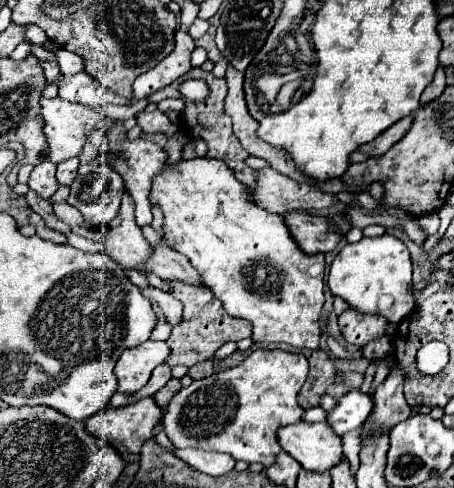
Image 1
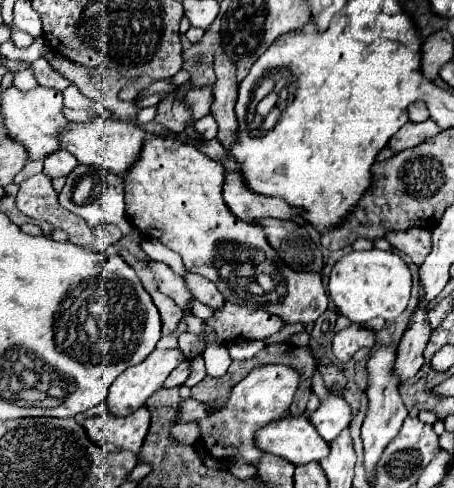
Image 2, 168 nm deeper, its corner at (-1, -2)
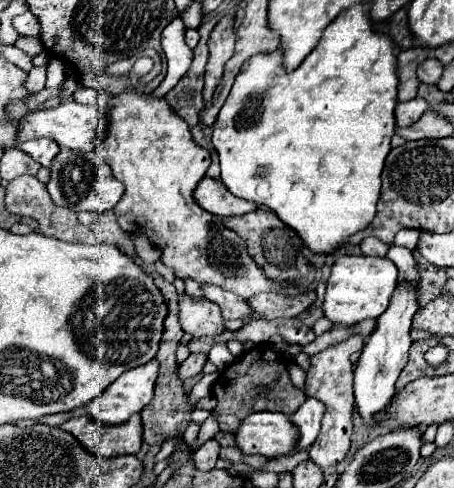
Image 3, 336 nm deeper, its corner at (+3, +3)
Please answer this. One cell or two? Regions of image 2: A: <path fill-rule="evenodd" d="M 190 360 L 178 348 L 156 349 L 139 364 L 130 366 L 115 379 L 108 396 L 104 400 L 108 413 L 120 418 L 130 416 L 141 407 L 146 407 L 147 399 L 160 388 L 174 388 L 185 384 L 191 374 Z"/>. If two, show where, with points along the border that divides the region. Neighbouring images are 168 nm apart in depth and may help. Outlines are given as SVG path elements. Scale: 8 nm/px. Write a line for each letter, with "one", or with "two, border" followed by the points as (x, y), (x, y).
A: two, border (185, 359), (168, 374), (162, 383), (163, 386)

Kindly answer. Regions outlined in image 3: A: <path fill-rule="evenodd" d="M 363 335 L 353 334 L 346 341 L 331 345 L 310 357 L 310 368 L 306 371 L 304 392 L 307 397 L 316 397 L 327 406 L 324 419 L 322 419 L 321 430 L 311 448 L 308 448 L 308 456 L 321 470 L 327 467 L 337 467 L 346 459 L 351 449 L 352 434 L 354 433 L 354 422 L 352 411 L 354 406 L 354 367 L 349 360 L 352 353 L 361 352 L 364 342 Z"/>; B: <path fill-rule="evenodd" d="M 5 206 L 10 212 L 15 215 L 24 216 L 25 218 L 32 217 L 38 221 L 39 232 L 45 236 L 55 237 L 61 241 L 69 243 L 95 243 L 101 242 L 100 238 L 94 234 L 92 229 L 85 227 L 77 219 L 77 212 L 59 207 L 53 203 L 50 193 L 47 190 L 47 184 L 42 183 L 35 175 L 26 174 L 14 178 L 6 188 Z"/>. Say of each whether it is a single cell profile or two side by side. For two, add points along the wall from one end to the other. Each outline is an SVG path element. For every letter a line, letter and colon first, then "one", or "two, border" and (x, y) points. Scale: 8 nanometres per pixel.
A: one
B: one

